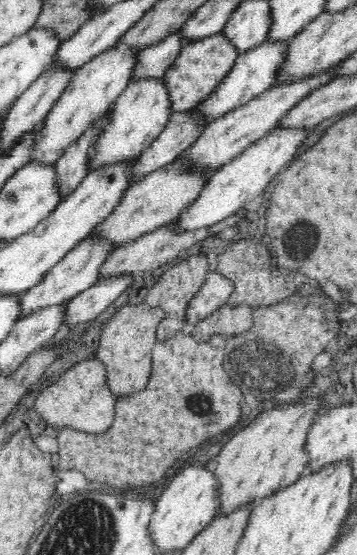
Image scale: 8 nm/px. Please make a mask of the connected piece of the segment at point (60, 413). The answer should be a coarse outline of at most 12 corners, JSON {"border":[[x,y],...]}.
{"border":[[96,357],[37,395],[47,424],[105,431],[115,397]]}

